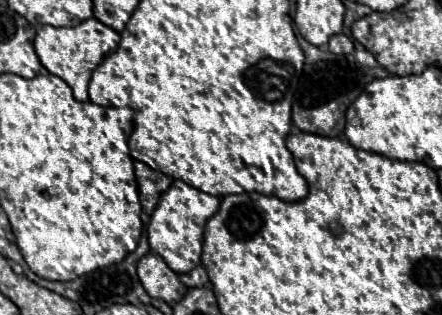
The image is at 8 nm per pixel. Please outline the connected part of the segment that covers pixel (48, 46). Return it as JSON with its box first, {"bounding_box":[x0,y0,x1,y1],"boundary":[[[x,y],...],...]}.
{"bounding_box":[33,19,119,101],"boundary":[[[87,19],[87,21],[79,23],[77,27],[43,25],[43,27],[39,27],[33,45],[35,45],[41,65],[51,75],[61,77],[73,89],[73,95],[77,101],[89,101],[87,87],[91,81],[91,73],[95,71],[95,67],[99,63],[103,63],[103,59],[107,55],[115,53],[115,49],[119,47],[119,33],[113,31],[111,27],[103,25],[97,19]]]}

